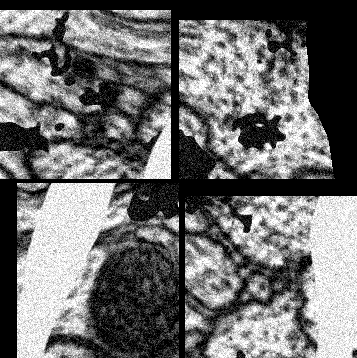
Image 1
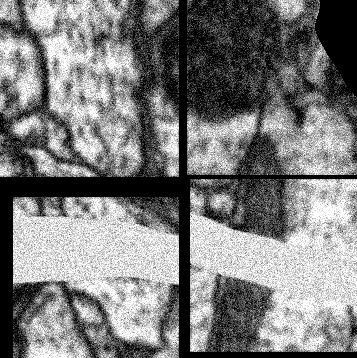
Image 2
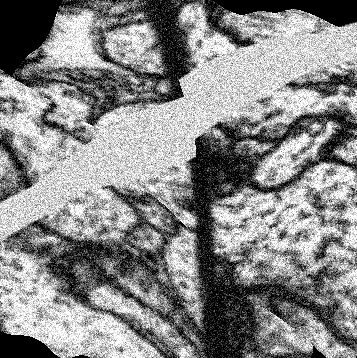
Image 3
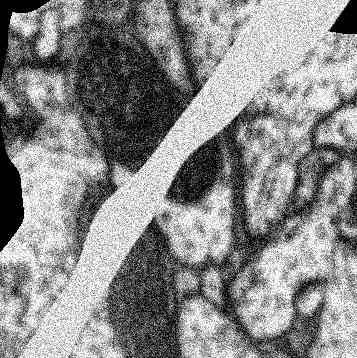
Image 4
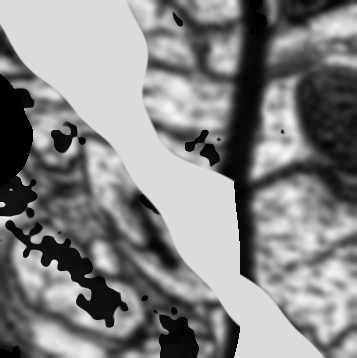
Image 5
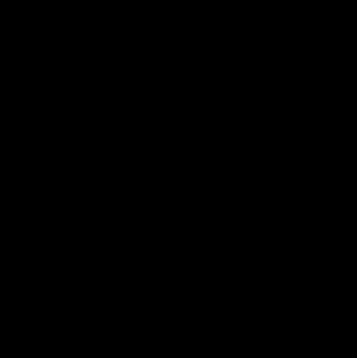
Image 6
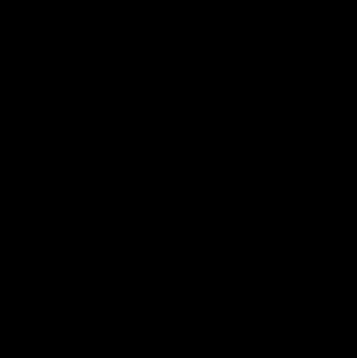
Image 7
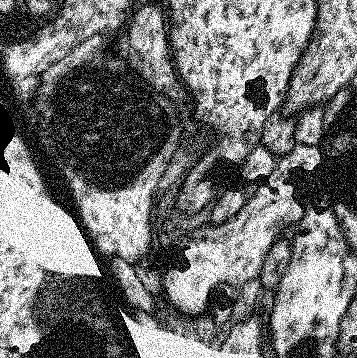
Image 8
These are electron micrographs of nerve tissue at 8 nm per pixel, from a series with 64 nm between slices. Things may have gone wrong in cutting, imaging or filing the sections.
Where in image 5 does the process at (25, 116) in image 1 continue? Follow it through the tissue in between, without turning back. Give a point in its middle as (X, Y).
(113, 174)

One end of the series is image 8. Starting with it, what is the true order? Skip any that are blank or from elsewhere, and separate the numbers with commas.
8, 4, 2, 3, 5, 1

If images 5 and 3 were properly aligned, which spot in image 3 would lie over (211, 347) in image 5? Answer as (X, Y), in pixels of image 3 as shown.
(284, 136)

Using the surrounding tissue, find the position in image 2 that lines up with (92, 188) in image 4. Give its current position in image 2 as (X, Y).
(271, 145)

